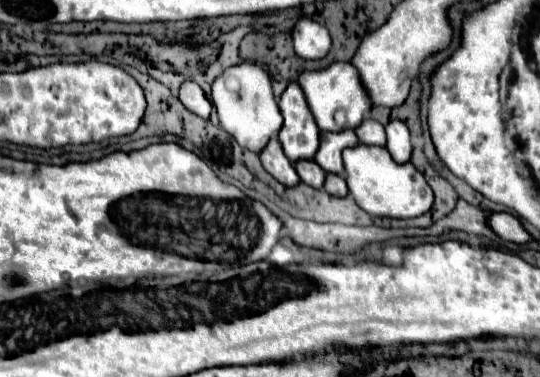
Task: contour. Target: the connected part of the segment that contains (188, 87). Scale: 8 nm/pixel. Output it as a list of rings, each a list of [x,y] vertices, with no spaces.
[[[184,82],[184,84],[180,86],[178,98],[180,98],[180,102],[182,102],[190,112],[194,112],[196,116],[200,116],[200,118],[208,118],[208,116],[210,116],[212,104],[208,102],[208,98],[204,96],[202,88],[200,88],[196,82]]]

